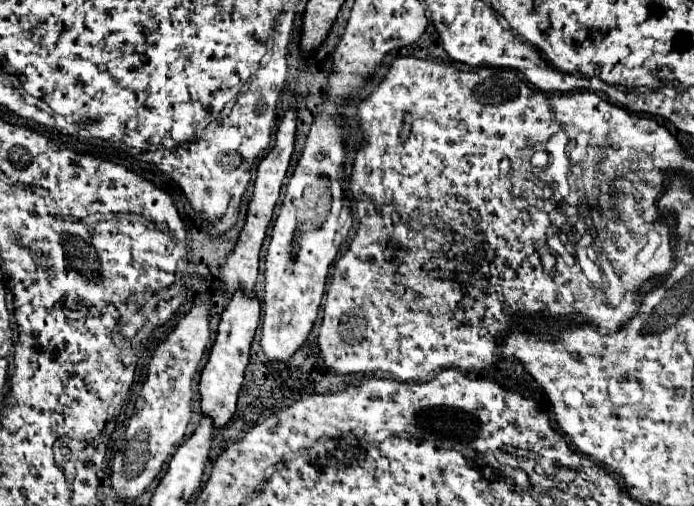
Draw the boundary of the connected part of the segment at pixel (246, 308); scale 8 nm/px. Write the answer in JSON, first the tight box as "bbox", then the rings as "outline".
{"bbox":[199,290,261,428],"outline":[[[237,290],[231,296],[229,306],[221,314],[219,330],[215,344],[211,348],[209,362],[201,374],[199,382],[199,392],[201,392],[201,410],[203,414],[211,416],[215,426],[221,428],[225,426],[237,406],[237,392],[241,390],[243,378],[245,378],[245,368],[249,364],[249,350],[251,350],[251,340],[255,336],[255,330],[261,320],[261,304],[255,294],[245,294],[245,290]]]}

